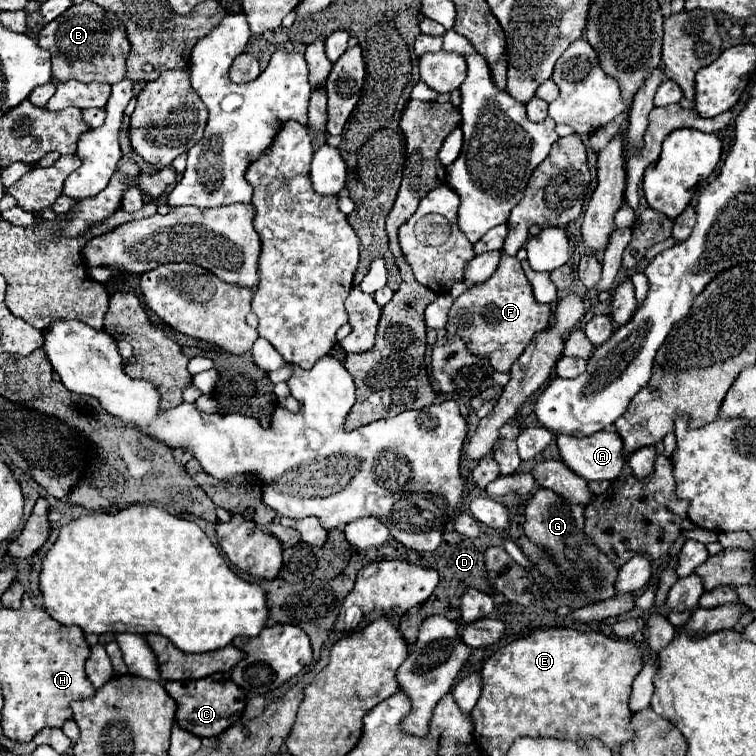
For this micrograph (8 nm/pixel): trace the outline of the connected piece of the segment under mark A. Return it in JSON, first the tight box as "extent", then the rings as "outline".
{"extent":[557,429,625,481],"outline":[[[611,429],[591,437],[561,435],[557,447],[561,461],[587,481],[617,479],[625,467],[623,441]]]}

